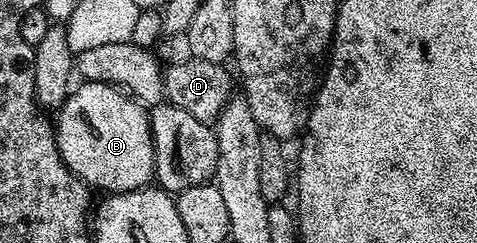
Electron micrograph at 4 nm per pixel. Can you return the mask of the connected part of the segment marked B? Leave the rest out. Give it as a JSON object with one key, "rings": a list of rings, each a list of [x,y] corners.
{"rings":[[[82,82],[80,86],[68,92],[56,112],[57,148],[65,166],[90,188],[102,187],[105,193],[150,186],[155,175],[155,149],[149,111],[112,83]]]}

